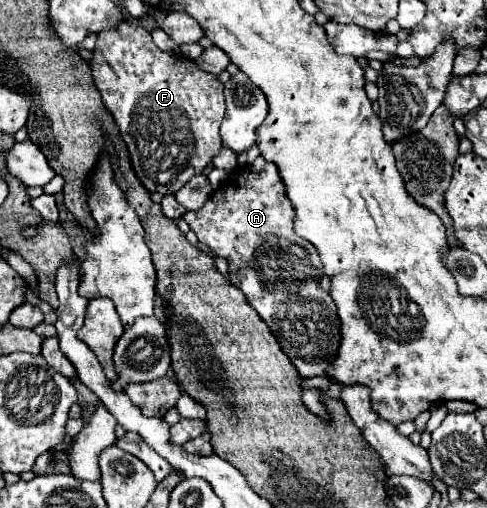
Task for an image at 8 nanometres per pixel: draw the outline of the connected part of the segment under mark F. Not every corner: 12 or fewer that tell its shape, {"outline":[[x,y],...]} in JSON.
{"outline":[[127,18],[89,66],[149,192],[223,146],[223,84]]}

